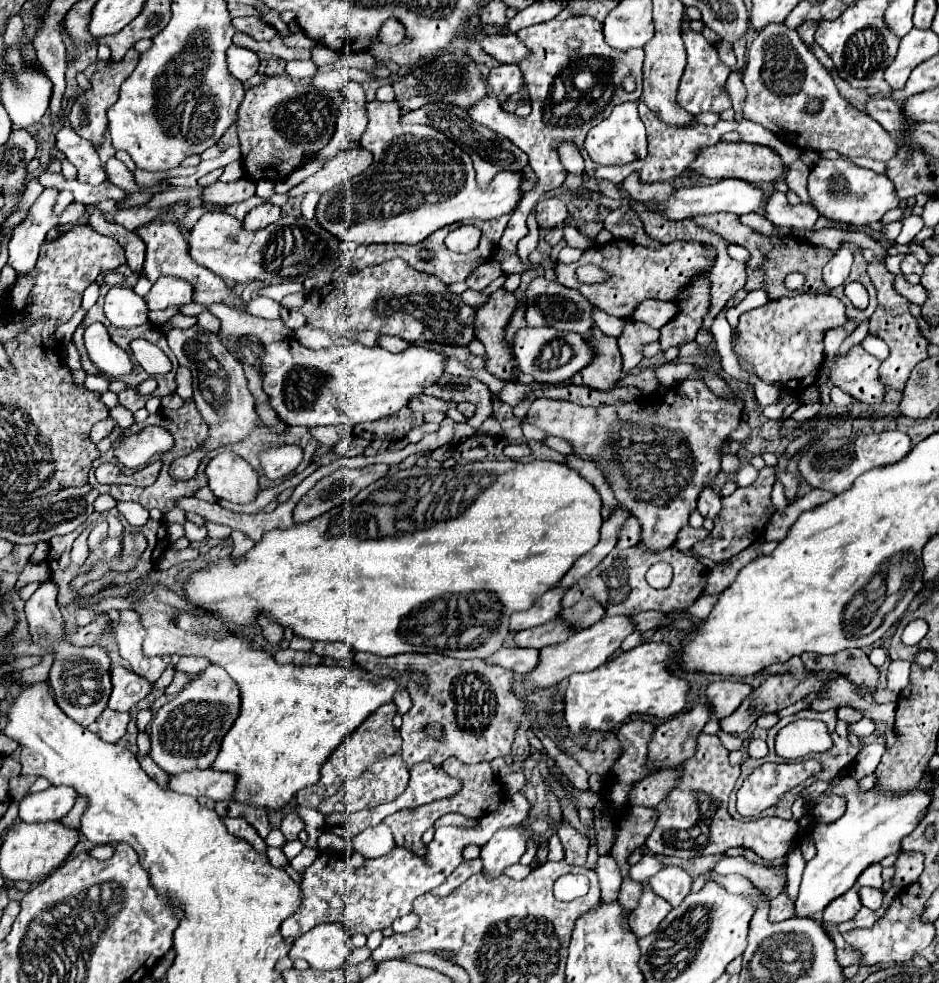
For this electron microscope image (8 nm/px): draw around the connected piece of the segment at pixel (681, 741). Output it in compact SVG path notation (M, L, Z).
M695 706L691 712L677 714L671 720L659 724L649 742L649 760L651 770L677 768L685 758L695 754L697 734L703 730L705 722L713 718L709 706Z

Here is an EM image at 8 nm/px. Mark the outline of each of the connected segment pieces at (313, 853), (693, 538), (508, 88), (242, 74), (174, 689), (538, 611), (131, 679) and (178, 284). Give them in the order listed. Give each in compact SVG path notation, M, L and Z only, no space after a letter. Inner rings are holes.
M304 847L303 850L290 861L293 869L298 873L302 873L317 858L318 852L319 848L314 850L309 847Z
M685 524L679 534L677 534L677 540L675 540L675 546L681 550L681 552L689 552L691 546L699 540L703 540L707 536L707 530L705 528L693 528L689 524Z
M499 64L497 68L491 70L487 82L495 94L503 94L507 98L521 92L521 88L525 86L523 72L519 70L517 64Z
M233 44L233 46L229 46L229 50L227 50L227 68L229 68L229 72L231 72L237 80L245 82L245 80L249 80L251 76L257 74L259 58L257 58L255 52Z
M175 670L174 678L172 683L165 689L165 694L171 695L174 693L178 693L183 689L183 687L189 682L190 676L189 674Z
M551 588L537 602L533 602L533 606L529 610L511 614L509 630L511 632L519 632L519 630L541 626L541 624L553 620L559 614L559 610L561 610L563 592L565 592L563 588Z
M113 668L113 694L109 698L109 708L127 712L139 700L143 700L153 690L153 682L137 676L127 668Z
M161 276L145 296L149 310L165 310L173 304L189 304L191 300L191 286L177 278L177 276Z

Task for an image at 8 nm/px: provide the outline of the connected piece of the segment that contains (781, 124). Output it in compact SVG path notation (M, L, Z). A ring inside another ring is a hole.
M769 24L761 34L755 36L749 54L747 54L747 70L743 76L743 84L747 90L747 98L743 102L743 118L761 124L763 128L777 134L785 144L797 146L799 150L837 150L845 158L867 156L873 160L887 162L897 152L893 138L877 124L869 114L853 108L835 88L831 74L817 62L813 52L801 42L797 30L789 30L785 24ZM811 100L821 100L821 110L817 114L807 114L805 106Z

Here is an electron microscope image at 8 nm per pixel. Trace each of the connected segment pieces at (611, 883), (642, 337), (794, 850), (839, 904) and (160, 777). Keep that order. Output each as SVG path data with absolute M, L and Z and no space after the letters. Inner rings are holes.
M599 856L597 862L597 876L599 876L599 884L601 884L601 898L603 902L615 902L619 888L621 888L621 870L617 866L617 862L613 860L613 856Z
M625 320L625 330L623 336L617 340L619 342L619 350L623 354L623 372L625 376L629 376L633 372L633 368L641 362L641 348L659 338L659 330L635 322L635 320Z
M793 846L789 852L790 853L787 855L788 862L786 868L786 892L791 901L794 903L799 893L799 886L806 861L804 860L802 852L798 846Z
M857 888L845 892L841 898L837 898L837 902L831 902L825 910L823 910L823 922L827 924L841 924L851 920L861 908L861 902L857 898Z
M135 752L135 756L137 756L137 760L139 760L139 764L141 764L141 768L147 772L147 776L149 778L153 778L155 782L159 782L161 786L167 786L167 780L169 780L169 776L151 760L151 756L141 756L139 752Z

